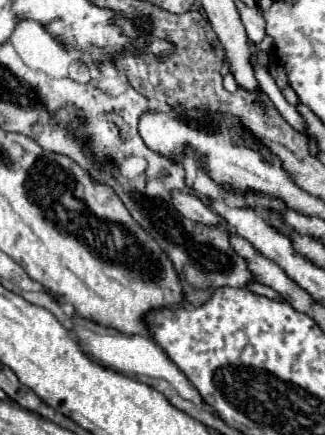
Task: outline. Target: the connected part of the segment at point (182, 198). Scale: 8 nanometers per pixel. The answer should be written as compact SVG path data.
M172 189L172 205L188 219L192 221L200 221L200 223L206 223L206 225L216 225L220 223L222 219L208 207L204 205L198 197L190 195L190 193L182 193L178 189Z

